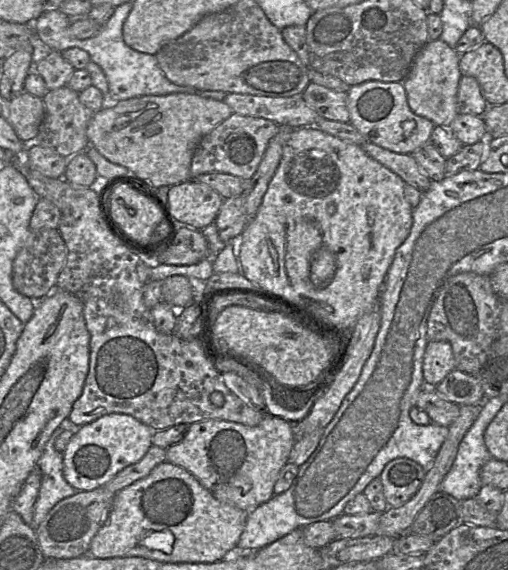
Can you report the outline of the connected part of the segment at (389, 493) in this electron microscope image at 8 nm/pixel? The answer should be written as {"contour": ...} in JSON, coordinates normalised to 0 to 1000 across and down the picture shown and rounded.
{"contour":[[[803,804],[766,811],[746,835],[764,889],[781,891],[805,879],[825,860],[839,830]]]}

